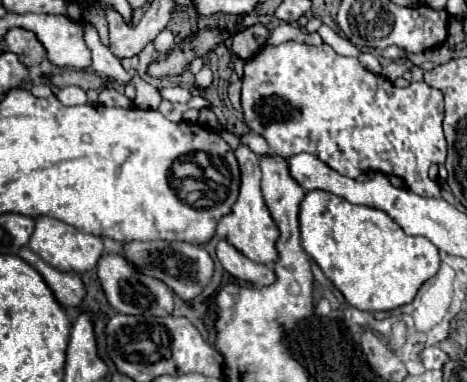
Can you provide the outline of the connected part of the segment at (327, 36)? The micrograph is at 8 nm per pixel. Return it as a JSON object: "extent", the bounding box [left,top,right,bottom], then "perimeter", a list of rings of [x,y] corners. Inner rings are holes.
{"extent":[318,25,360,57],"perimeter":[[[322,25],[322,27],[318,29],[318,35],[320,35],[322,41],[328,43],[338,55],[350,55],[350,57],[356,57],[356,55],[360,53],[360,49],[356,49],[346,37],[338,35],[338,33],[332,31],[328,25]]]}

